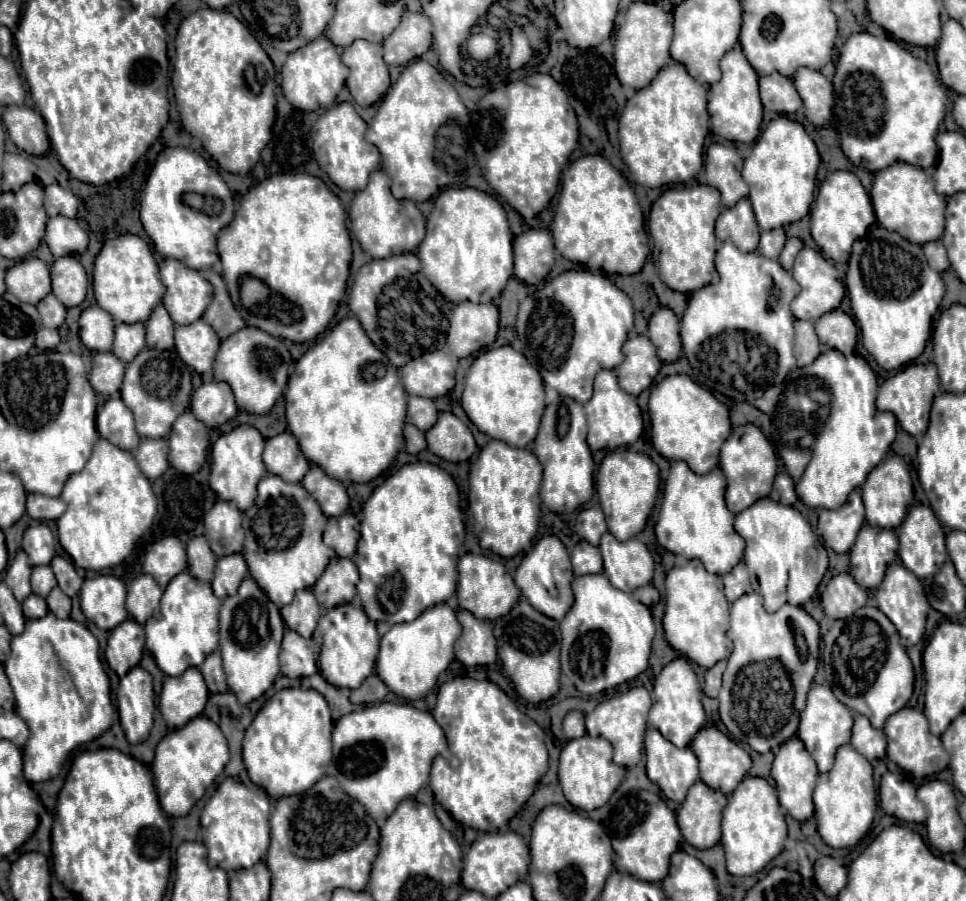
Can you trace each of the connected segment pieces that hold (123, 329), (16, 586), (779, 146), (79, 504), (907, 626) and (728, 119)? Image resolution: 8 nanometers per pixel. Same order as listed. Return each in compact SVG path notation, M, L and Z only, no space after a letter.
M117 323L115 325L115 343L113 353L123 361L129 363L135 355L145 347L145 325L143 323Z
M19 549L13 563L7 567L7 573L5 573L5 583L11 587L17 601L23 601L27 595L31 595L29 577L31 577L31 567L29 567L27 555L25 551Z
M777 117L769 121L769 125L753 143L751 155L743 165L743 179L751 187L749 199L761 229L769 231L783 227L803 219L809 213L819 161L817 147L799 121L789 117Z
M97 439L97 443L93 445L93 455L87 461L85 469L71 475L65 481L61 499L67 503L67 511L57 519L59 541L77 567L93 571L119 565L129 553L131 554L131 549L135 547L139 537L151 527L157 515L157 497L151 489L149 479L141 475L137 461L133 459L133 453L121 451L117 445L109 443L107 439Z
M893 563L889 565L889 571L885 573L885 579L881 583L881 587L875 589L875 599L877 599L877 607L891 619L891 623L897 627L901 643L905 647L915 645L921 641L923 633L925 633L925 619L927 619L927 611L929 611L929 601L925 597L923 585L921 581L903 565Z
M733 47L721 59L721 81L711 85L709 89L709 117L711 117L711 131L719 137L735 143L751 143L759 135L759 125L763 121L763 107L759 99L757 87L757 73L745 59L741 47Z

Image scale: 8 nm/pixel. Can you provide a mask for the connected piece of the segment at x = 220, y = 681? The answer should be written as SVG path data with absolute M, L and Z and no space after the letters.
M213 651L205 657L205 663L199 667L199 671L205 675L205 683L211 693L225 693L227 691L225 673L221 667L221 655L217 651Z

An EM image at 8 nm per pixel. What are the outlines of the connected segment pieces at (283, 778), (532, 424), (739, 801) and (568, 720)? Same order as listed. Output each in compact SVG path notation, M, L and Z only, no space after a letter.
M301 687L277 691L245 731L243 761L249 779L273 799L307 791L331 763L331 731L331 711L321 693Z
M497 347L481 353L467 377L461 405L471 419L471 423L493 439L501 439L511 447L527 447L539 429L539 419L545 409L545 391L541 375L523 357L523 353L513 347Z
M745 777L733 795L727 797L727 807L723 809L723 835L721 845L727 859L727 871L731 875L743 877L761 871L771 859L783 851L787 837L785 815L777 801L775 789L761 777Z
M569 711L563 719L563 733L567 739L577 739L585 735L585 715L581 711Z

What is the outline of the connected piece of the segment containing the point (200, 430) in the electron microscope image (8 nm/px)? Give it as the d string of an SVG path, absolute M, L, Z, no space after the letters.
M185 411L173 423L169 435L169 463L185 475L201 469L209 449L209 429L191 413Z

